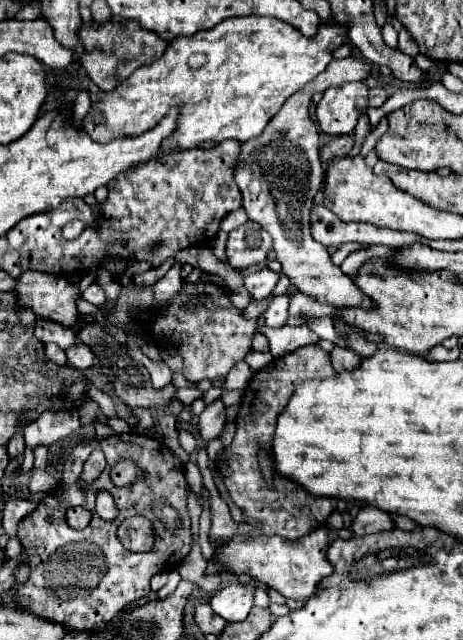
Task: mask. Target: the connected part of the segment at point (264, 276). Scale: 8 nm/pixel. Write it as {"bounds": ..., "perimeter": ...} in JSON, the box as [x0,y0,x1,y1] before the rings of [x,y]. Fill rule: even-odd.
{"bounds":[244,268,278,302],"perimeter":[[[262,268],[256,274],[244,276],[244,286],[254,302],[262,302],[266,298],[272,298],[276,282],[278,282],[278,274],[274,274],[270,268]]]}

